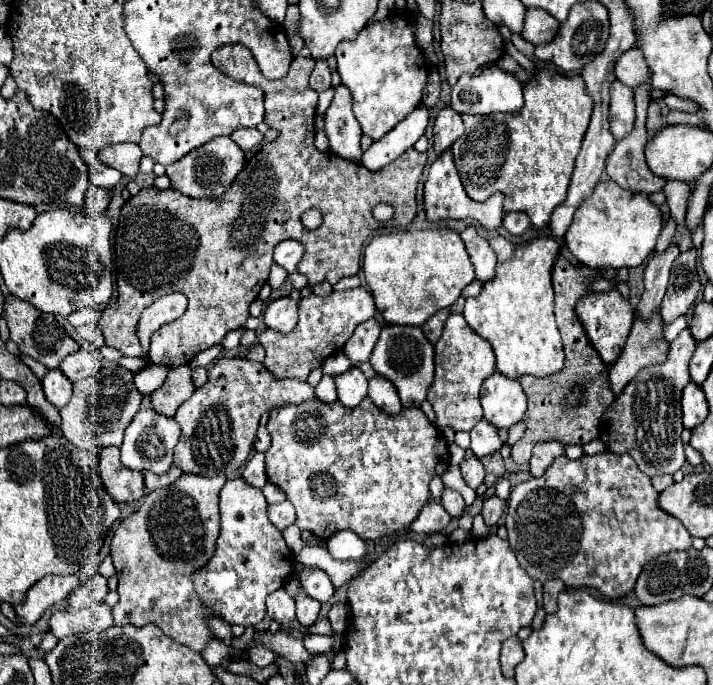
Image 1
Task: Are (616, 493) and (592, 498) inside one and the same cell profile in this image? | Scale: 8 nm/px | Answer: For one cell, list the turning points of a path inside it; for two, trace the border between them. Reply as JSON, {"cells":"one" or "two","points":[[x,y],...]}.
{"cells":"one","points":[[604,494]]}

